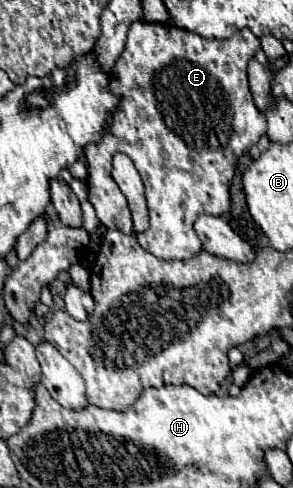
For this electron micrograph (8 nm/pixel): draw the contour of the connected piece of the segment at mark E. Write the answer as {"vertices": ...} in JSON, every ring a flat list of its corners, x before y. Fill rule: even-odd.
{"vertices":[[135,21,127,33,127,45,125,45,125,51,121,53,121,57,117,59,115,63,115,75,117,79,111,83,111,91,115,95,123,95,121,99,121,105,117,109,117,113,113,115,113,123,111,127,105,131,101,143,93,143,93,145,87,145,85,147,85,157,87,157,87,171,89,171,89,177,87,177,87,187,89,187,89,201,91,205,95,207,97,211,97,217,101,219,101,223,107,227,107,229,117,229,125,235,133,235,133,219,129,219,129,205,125,203,125,197,121,193,121,189,117,187,117,183,113,181,111,177,111,169,113,169,113,153,125,153,135,169,139,171,141,179,143,179,143,185,145,185,145,199,147,199,147,209,149,209,149,229,135,235,139,245,153,253,155,257,159,259,191,259,195,253,199,253,203,249,203,243,199,241,199,235,195,233,193,225,197,221,199,215,215,215,215,217,229,217,231,215,231,197,229,197,229,187,231,187,231,179,233,179,233,173,235,173,235,163,239,161,241,155,245,155,267,131,267,121,263,119,263,115,259,113,259,109,255,107,253,103,253,97,251,97,251,91,249,91,249,83,247,83,247,63,249,59,255,55,255,51,259,49,259,39,251,33,251,29,241,29,237,31,233,37,229,39,211,39,207,41,205,37,199,37,197,33,187,33,185,29,179,29,175,25,167,25,167,23,147,23,147,21]]}

